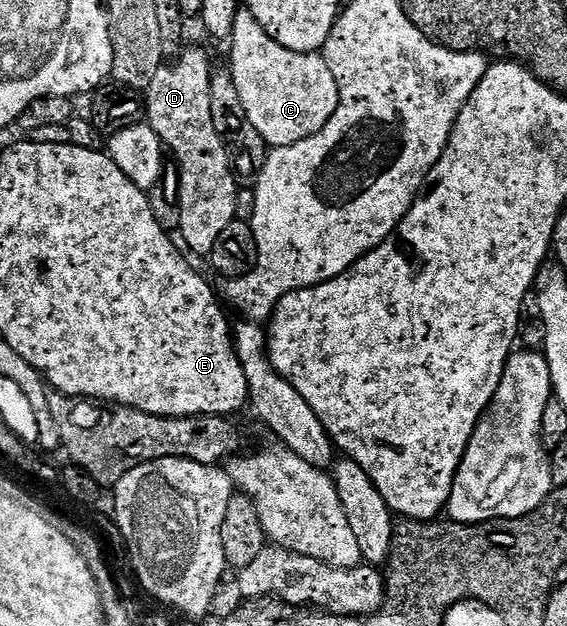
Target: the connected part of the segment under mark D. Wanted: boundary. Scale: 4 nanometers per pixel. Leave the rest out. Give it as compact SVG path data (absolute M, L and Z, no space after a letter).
M192 48L180 56L180 61L173 68L161 66L158 74L154 74L154 82L146 89L146 120L158 134L160 143L169 153L172 152L174 163L180 169L180 226L178 236L181 236L198 255L211 257L214 242L218 242L222 230L237 219L236 183L238 177L232 170L232 162L228 158L228 145L225 144L222 133L217 130L214 114L210 106L212 97L212 78L214 67L208 61L208 56L200 48Z

